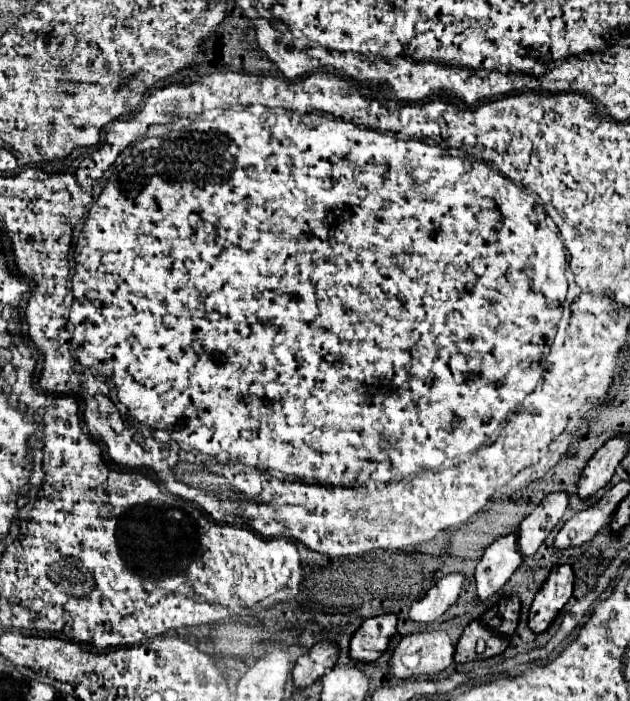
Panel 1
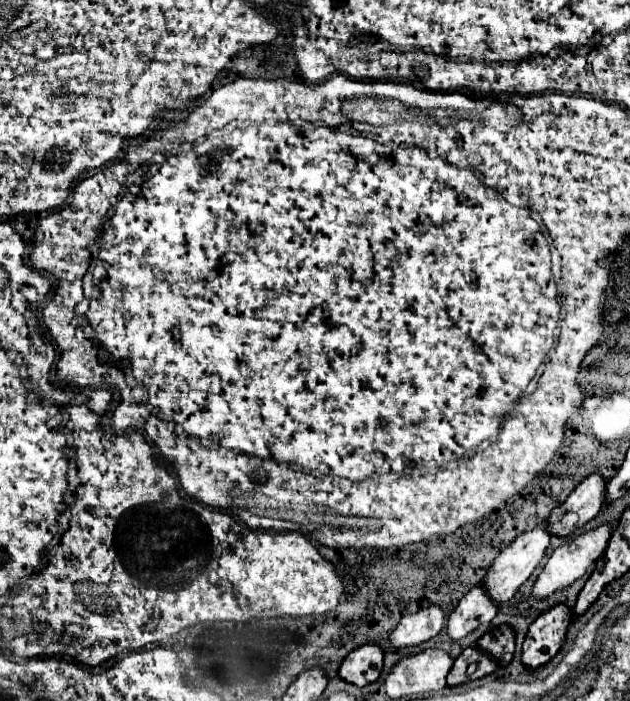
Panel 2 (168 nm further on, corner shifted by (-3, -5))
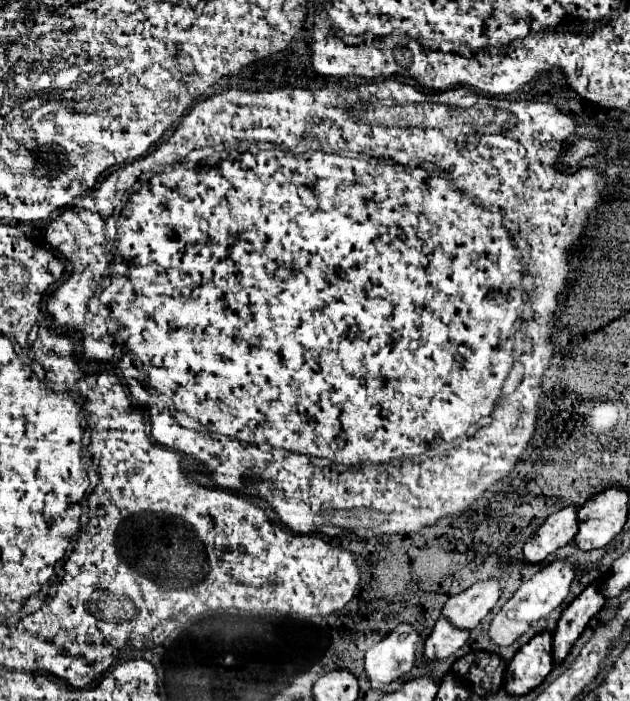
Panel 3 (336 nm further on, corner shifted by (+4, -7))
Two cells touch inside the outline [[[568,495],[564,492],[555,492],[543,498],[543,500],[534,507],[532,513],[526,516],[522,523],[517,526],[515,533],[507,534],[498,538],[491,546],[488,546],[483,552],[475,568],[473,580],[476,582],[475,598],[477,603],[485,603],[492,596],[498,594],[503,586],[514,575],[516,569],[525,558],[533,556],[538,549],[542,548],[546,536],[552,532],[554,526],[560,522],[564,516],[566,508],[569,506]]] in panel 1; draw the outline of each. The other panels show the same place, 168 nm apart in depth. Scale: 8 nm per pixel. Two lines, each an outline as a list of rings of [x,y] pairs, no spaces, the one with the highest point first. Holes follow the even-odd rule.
[[[564,492],[549,494],[517,526],[516,544],[523,559],[533,556],[538,549],[542,548],[546,536],[552,532],[554,526],[564,516],[564,512],[569,506],[568,497]]]
[[[516,533],[498,538],[483,552],[475,568],[477,603],[485,603],[498,594],[524,560],[517,548]]]

